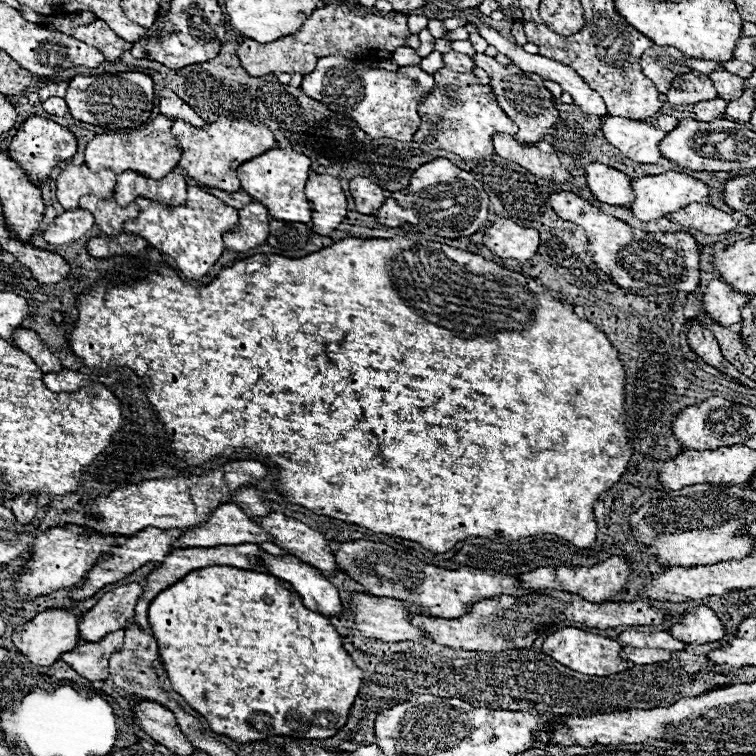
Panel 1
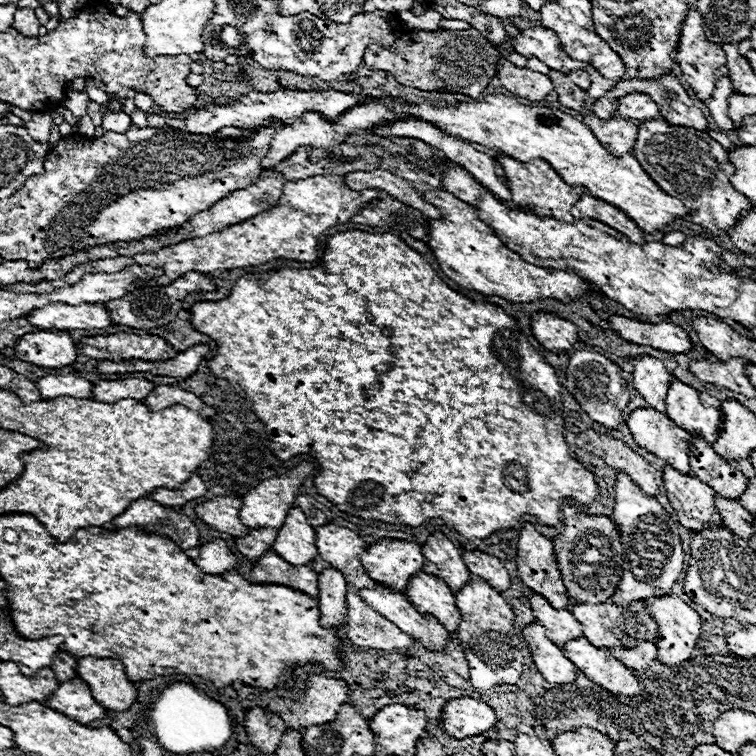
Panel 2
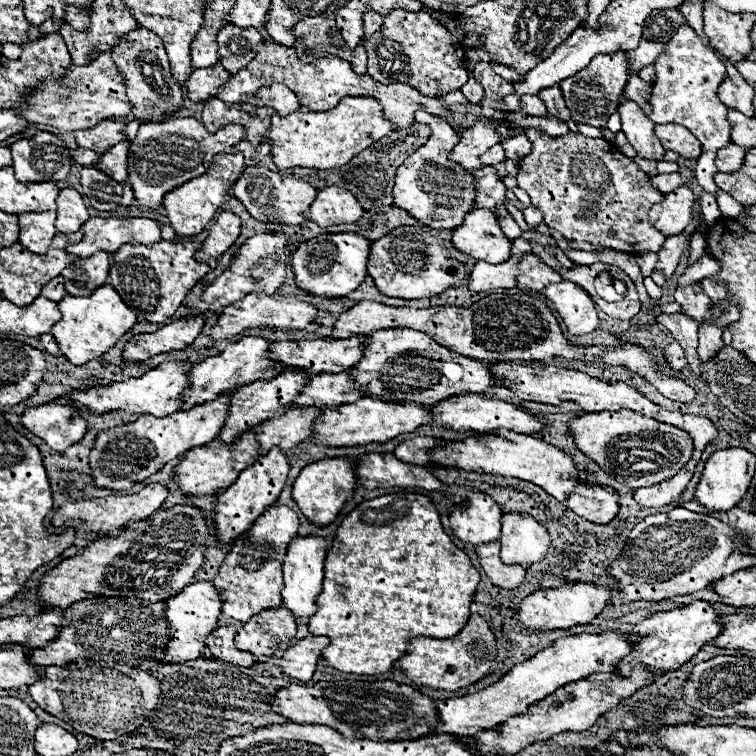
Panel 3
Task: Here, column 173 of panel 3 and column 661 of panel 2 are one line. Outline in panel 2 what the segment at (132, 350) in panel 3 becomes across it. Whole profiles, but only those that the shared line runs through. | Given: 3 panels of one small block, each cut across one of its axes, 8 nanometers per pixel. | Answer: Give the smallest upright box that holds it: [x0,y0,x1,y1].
[608,316,694,354]

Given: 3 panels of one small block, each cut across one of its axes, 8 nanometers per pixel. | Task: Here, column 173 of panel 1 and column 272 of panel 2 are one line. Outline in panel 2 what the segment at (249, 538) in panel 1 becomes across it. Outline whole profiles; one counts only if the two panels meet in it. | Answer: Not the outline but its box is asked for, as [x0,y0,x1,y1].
[272,508,318,566]

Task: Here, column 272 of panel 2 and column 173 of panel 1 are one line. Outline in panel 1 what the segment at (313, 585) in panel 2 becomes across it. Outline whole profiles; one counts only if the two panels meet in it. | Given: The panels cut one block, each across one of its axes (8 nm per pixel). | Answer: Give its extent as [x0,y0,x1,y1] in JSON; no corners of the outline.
[134,544,264,630]

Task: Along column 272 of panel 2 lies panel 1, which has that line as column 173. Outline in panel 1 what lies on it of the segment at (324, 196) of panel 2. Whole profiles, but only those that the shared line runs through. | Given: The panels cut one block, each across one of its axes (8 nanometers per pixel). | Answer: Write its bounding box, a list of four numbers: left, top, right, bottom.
[124,186,238,280]

